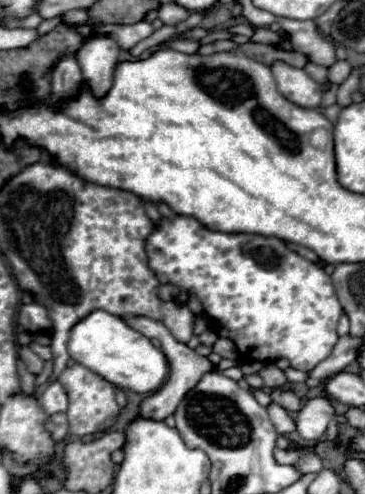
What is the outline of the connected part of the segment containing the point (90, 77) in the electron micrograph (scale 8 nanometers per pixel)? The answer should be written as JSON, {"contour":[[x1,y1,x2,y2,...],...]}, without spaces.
{"contour":[[93,37,77,51,83,81,93,97,101,99,109,93,119,63,119,51,119,45,111,37]]}

